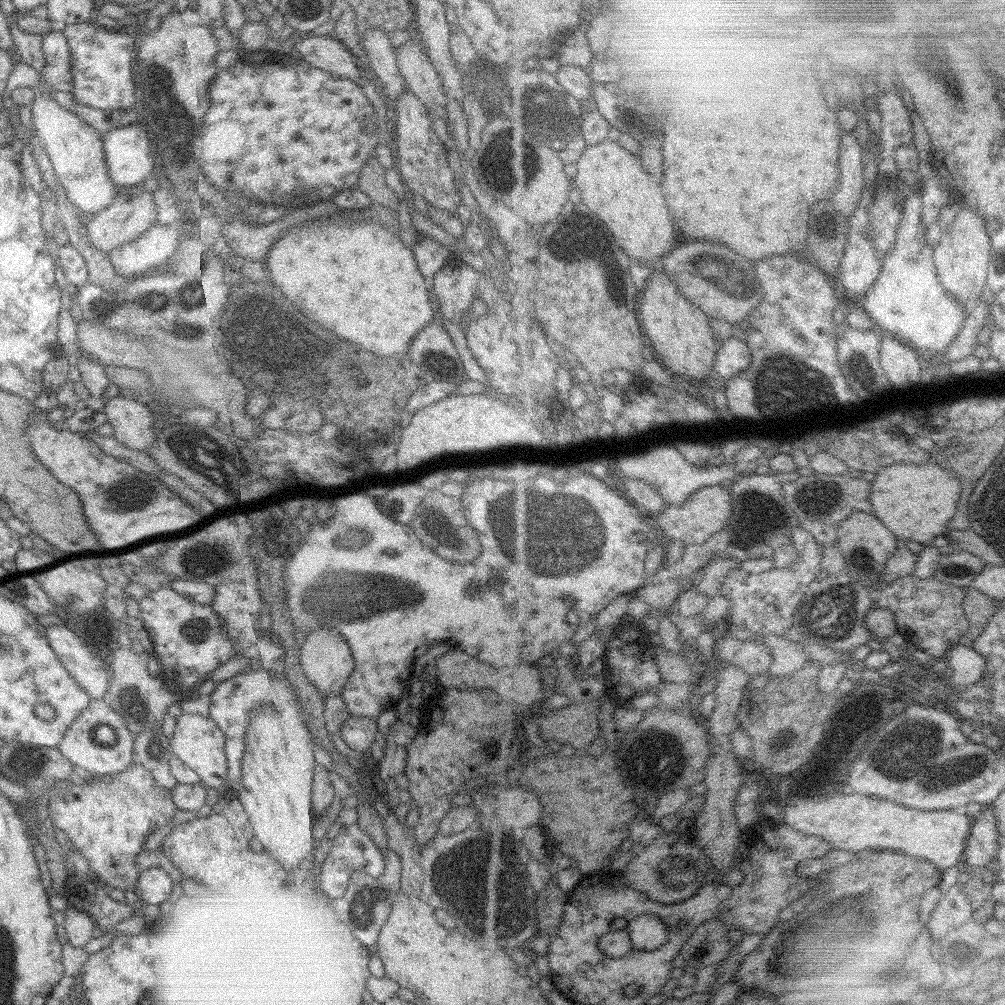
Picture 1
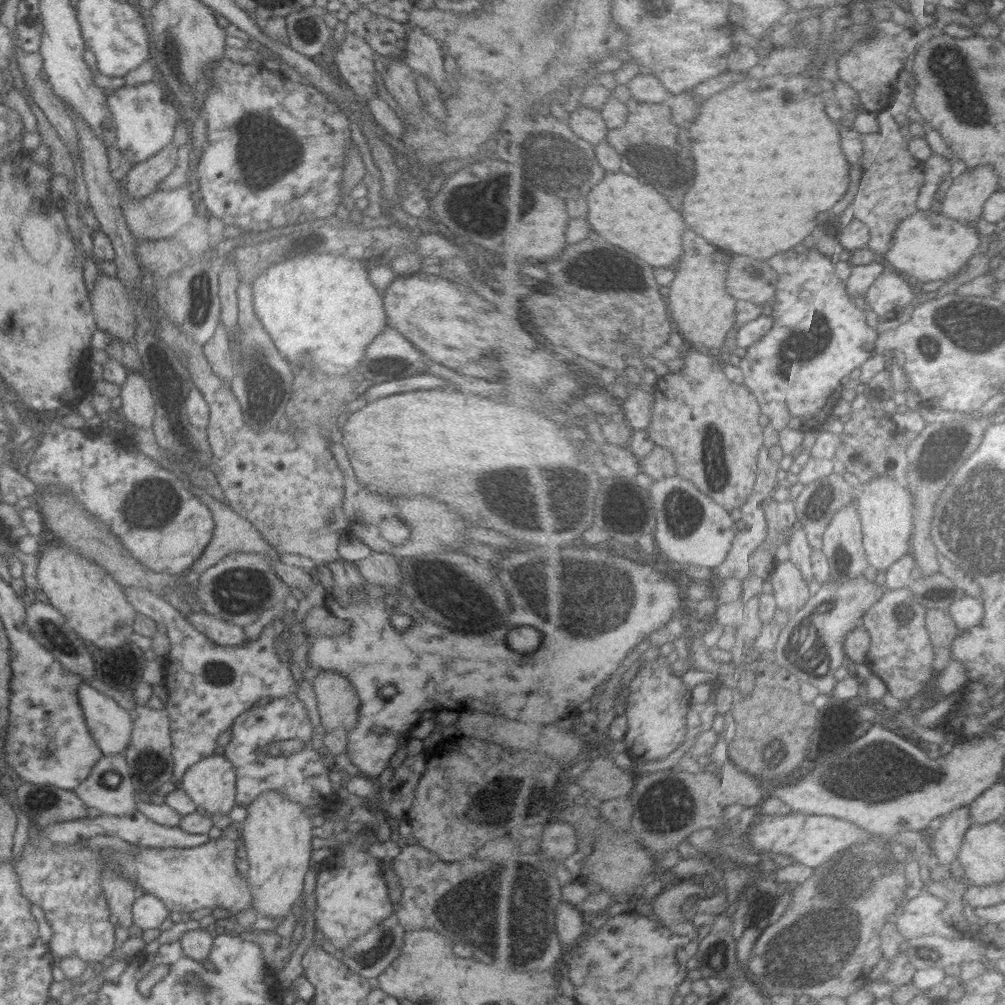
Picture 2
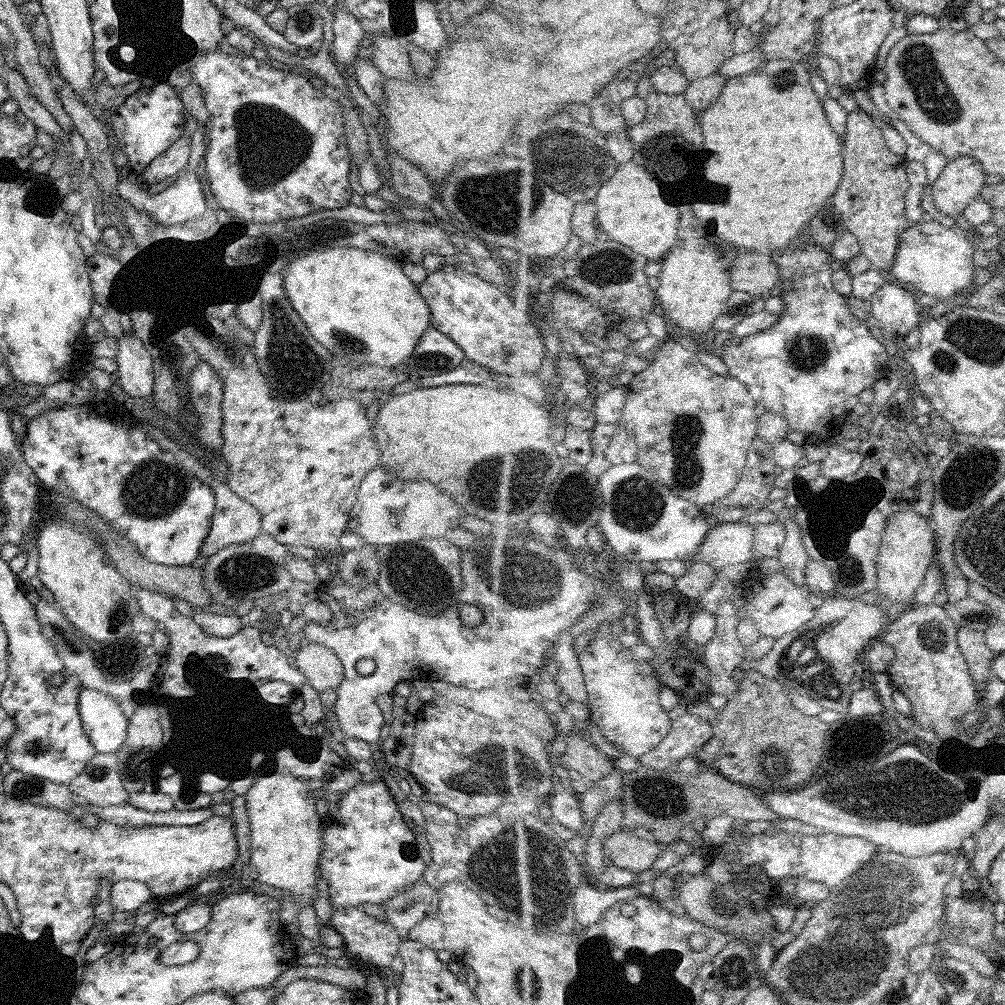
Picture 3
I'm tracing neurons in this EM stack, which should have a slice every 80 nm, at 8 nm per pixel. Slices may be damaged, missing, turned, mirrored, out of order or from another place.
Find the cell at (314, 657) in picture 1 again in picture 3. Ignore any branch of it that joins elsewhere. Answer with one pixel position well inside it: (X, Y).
(321, 669)

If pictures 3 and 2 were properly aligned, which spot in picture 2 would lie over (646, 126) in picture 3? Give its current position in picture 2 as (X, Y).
(630, 131)

